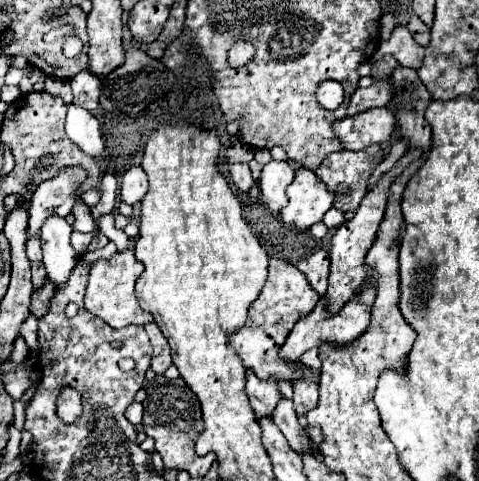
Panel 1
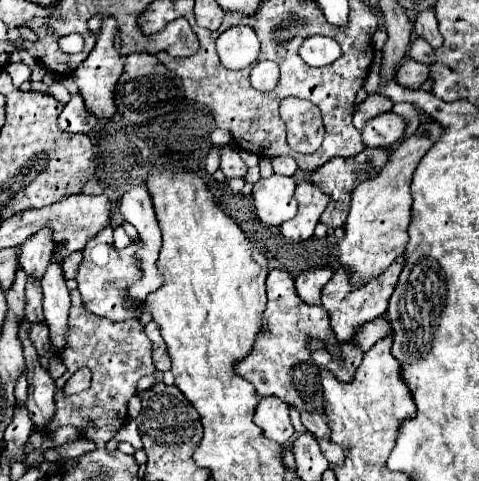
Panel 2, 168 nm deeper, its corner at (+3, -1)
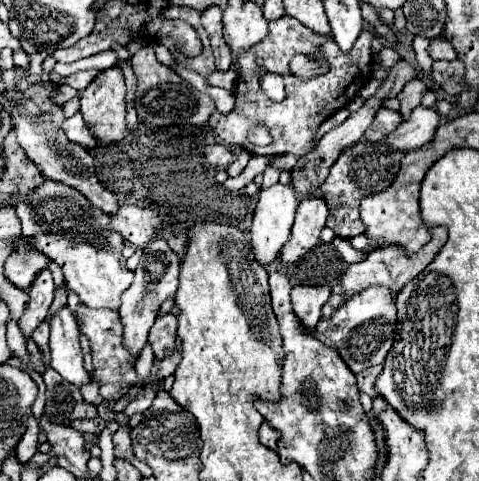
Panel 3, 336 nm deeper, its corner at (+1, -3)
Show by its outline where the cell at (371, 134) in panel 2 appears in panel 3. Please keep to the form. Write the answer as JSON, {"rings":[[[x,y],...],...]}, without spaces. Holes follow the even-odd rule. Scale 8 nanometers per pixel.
{"rings":[[[417,106],[409,114],[409,120],[403,120],[391,132],[391,136],[387,136],[385,142],[393,150],[401,150],[401,152],[421,148],[433,138],[433,132],[437,130],[437,126],[439,126],[439,114],[433,108]]]}

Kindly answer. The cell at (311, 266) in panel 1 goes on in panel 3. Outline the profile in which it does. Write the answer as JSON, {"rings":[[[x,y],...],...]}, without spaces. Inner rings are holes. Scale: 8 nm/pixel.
{"rings":[[[293,286],[291,290],[291,302],[293,310],[299,320],[307,326],[313,328],[321,320],[321,306],[327,302],[331,294],[331,288],[325,286]]]}

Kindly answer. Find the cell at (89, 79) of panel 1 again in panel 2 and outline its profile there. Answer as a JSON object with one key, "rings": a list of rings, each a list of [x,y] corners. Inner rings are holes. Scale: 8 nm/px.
{"rings":[[[73,94],[59,114],[59,128],[71,134],[89,134],[97,126],[97,118],[87,114],[81,94]]]}

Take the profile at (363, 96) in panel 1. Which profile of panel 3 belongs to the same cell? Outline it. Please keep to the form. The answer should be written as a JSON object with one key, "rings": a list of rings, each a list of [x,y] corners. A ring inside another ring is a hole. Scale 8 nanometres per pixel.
{"rings":[[[381,108],[375,114],[373,124],[367,128],[365,138],[371,140],[371,142],[381,142],[389,132],[393,132],[399,126],[399,122],[401,122],[401,114],[399,112],[389,110],[389,108]]]}

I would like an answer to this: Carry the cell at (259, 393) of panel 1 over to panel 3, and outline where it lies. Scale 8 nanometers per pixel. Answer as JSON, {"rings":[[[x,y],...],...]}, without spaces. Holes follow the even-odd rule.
{"rings":[[[263,422],[261,424],[261,428],[259,428],[259,440],[261,440],[261,444],[265,444],[267,448],[273,448],[275,450],[279,438],[281,438],[281,434],[277,430],[273,430],[269,422]]]}

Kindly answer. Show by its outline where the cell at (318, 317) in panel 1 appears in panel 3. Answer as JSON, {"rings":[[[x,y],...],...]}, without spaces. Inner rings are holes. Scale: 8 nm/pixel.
{"rings":[[[437,226],[437,228],[431,228],[431,240],[429,240],[419,252],[415,252],[415,254],[409,254],[409,256],[407,256],[407,254],[403,252],[403,248],[389,246],[389,248],[377,248],[375,252],[367,254],[367,258],[361,260],[361,262],[357,262],[357,264],[349,264],[349,268],[347,268],[347,272],[343,274],[341,282],[331,290],[331,296],[329,296],[329,300],[325,302],[325,306],[323,306],[323,316],[325,316],[325,318],[333,316],[333,312],[335,312],[345,300],[349,300],[351,296],[355,296],[357,292],[363,292],[365,288],[373,286],[373,284],[383,284],[383,286],[387,286],[387,288],[393,288],[393,294],[397,294],[411,278],[415,278],[415,276],[433,260],[433,254],[439,252],[439,248],[445,244],[445,240],[447,240],[447,230],[445,230],[443,226]]]}

